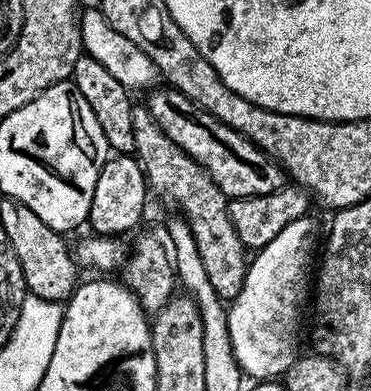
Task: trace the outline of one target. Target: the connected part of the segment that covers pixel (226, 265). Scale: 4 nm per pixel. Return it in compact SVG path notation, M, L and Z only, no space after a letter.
M136 104L132 109L132 139L134 154L144 170L144 177L151 189L156 190L168 202L180 209L179 217L188 223L193 233L198 256L210 278L211 287L221 300L231 300L242 292L242 284L248 275L249 255L230 220L229 198L210 180L210 176L194 161L150 116L147 105Z

